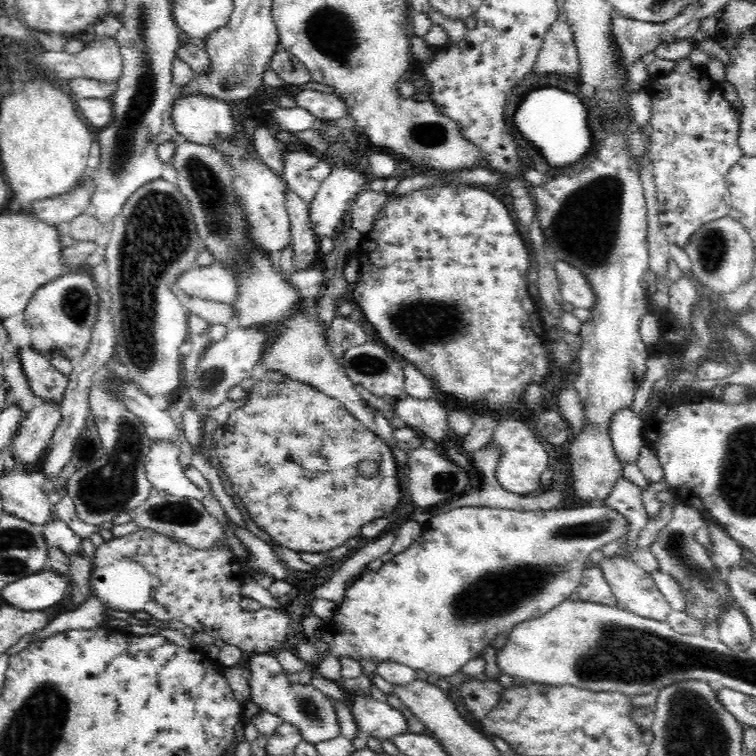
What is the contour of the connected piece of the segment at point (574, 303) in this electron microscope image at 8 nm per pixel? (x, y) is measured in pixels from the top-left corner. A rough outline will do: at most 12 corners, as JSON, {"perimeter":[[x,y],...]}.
{"perimeter":[[554,265],[568,308],[595,307],[595,292],[580,269]]}

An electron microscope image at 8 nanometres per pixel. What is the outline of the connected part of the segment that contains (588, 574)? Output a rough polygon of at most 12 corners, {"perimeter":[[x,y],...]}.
{"perimeter":[[594,560],[584,571],[580,601],[617,606],[604,571]]}

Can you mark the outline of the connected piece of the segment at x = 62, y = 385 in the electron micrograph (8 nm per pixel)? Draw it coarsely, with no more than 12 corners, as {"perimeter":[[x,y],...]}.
{"perimeter":[[32,345],[17,349],[29,388],[60,403],[69,376]]}

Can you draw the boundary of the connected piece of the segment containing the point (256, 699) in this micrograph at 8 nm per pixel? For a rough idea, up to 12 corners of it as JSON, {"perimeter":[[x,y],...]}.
{"perimeter":[[274,653],[250,658],[251,701],[316,744],[341,734],[331,699],[290,685]]}

